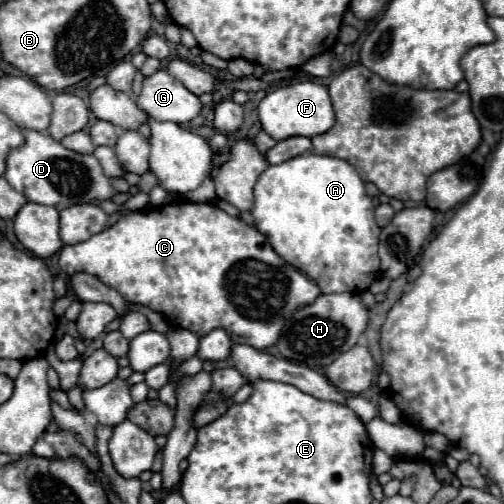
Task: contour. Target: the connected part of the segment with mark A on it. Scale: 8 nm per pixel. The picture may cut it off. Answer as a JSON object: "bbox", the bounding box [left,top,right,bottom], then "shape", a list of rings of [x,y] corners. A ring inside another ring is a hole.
{"bbox":[251,153,379,293],"shape":[[[303,153],[299,157],[293,157],[289,161],[283,161],[279,165],[269,165],[263,175],[259,177],[257,185],[255,185],[255,205],[253,205],[253,211],[251,215],[255,217],[255,227],[267,235],[271,247],[275,249],[275,253],[279,257],[283,257],[287,263],[291,263],[293,267],[305,271],[309,277],[313,277],[321,289],[321,293],[355,293],[355,291],[365,291],[377,277],[379,277],[379,255],[377,255],[377,243],[379,243],[379,227],[375,223],[375,217],[373,217],[373,201],[371,197],[367,195],[365,191],[365,183],[359,175],[359,169],[351,163],[347,163],[345,159],[335,159],[335,157],[321,157],[321,155],[315,155],[315,153]]]}

